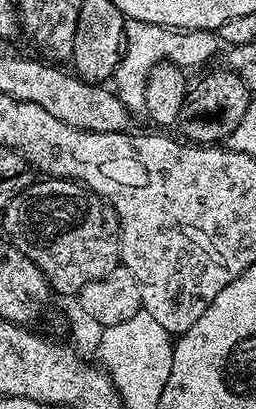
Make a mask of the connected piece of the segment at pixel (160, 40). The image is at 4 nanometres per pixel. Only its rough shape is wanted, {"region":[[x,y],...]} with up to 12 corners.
{"region":[[126,19],[113,74],[126,112],[144,112],[145,79],[160,63],[204,68],[216,31]]}

